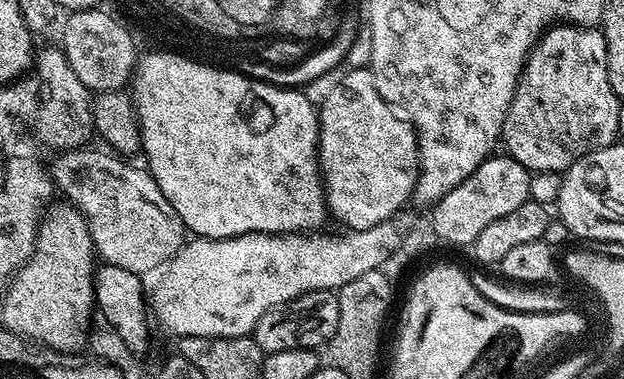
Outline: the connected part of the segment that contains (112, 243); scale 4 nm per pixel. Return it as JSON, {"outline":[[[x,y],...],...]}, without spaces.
{"outline":[[[79,147],[59,152],[49,170],[54,186],[67,202],[77,205],[90,228],[94,252],[105,264],[124,267],[139,275],[161,270],[178,253],[188,237],[176,207],[164,199],[164,191],[149,169],[125,165],[121,156],[102,149]]]}

